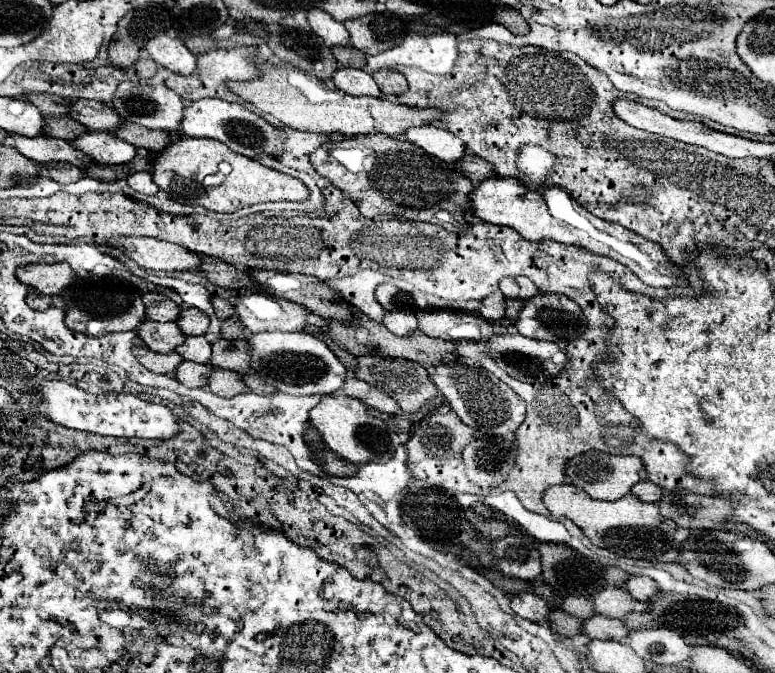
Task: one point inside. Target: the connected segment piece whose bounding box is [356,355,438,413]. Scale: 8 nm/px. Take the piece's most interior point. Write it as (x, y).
(408, 382)

